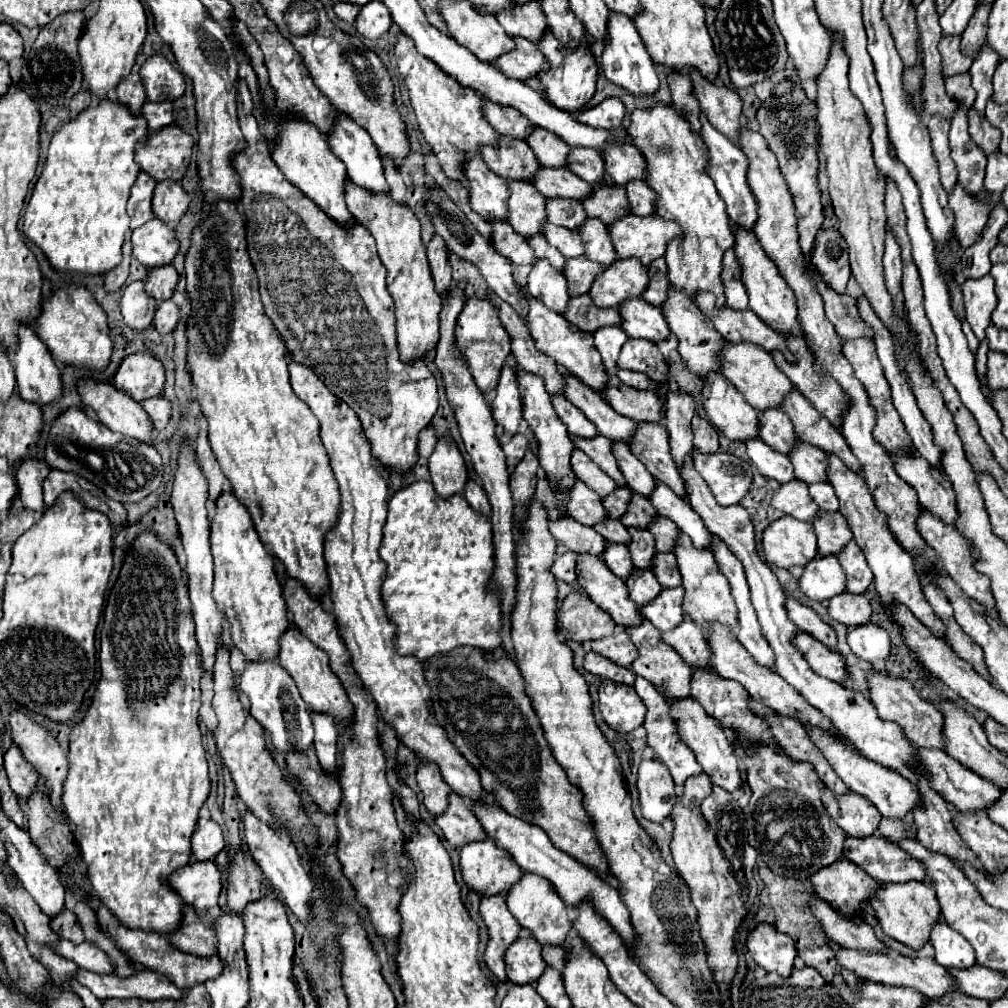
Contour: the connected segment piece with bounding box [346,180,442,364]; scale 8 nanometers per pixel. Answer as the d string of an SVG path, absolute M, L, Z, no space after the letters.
M352 180L350 192L346 192L346 204L352 216L374 236L378 256L386 268L386 288L392 294L396 306L400 360L406 364L412 364L414 360L424 360L440 340L438 314L442 308L442 298L434 290L426 246L420 240L418 218L410 212L408 206L394 202L392 196L370 196L370 192L362 192L362 188L356 188Z

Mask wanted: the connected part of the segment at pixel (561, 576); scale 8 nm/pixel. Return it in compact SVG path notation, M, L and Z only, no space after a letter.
M566 552L566 554L562 554L562 556L556 558L556 562L552 566L552 574L558 580L574 584L576 578L578 578L576 576L576 562L578 562L578 554L576 552Z

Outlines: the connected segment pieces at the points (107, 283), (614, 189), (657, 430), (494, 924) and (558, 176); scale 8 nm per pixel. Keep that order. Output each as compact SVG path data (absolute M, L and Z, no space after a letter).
M126 238L126 242L124 242L124 250L122 250L122 252L124 252L122 262L104 276L104 288L106 288L108 292L118 290L118 288L126 282L126 278L128 278L128 266L130 266L130 258L132 258L132 250L130 250L130 240L128 240L128 238Z
M618 184L600 186L598 196L594 196L594 200L586 200L584 210L588 218L600 218L604 224L612 224L624 218L626 214L632 214L630 204L626 200L626 192Z
M638 424L638 440L630 444L630 450L656 480L664 482L680 498L684 498L684 480L676 468L676 462L672 460L664 424Z
M506 896L482 898L480 916L488 928L488 946L486 956L482 956L482 960L500 982L506 982L504 958L500 954L504 954L510 948L510 944L518 938L518 922L506 906Z
M542 168L538 172L538 180L534 180L534 188L546 198L564 198L564 200L586 200L594 188L578 178L568 168Z

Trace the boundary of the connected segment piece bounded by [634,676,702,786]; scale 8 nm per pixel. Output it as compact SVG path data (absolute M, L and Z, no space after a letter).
M636 676L634 688L636 688L638 696L642 698L642 702L646 704L646 708L648 708L646 720L644 720L644 728L646 728L646 732L648 732L648 746L654 748L658 760L662 760L662 762L670 768L676 786L682 786L686 778L700 774L702 768L700 768L700 764L696 762L694 752L690 752L690 746L678 736L678 728L676 728L676 724L674 724L674 718L670 716L670 706L668 706L668 702L666 702L666 698L654 688L654 684L650 684L650 682L648 682L646 678L642 678L642 676Z

